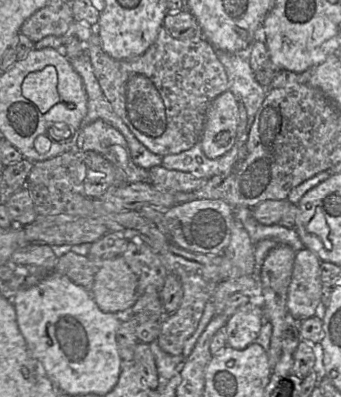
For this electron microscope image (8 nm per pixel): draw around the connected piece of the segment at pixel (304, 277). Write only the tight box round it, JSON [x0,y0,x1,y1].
[287,248,321,320]

